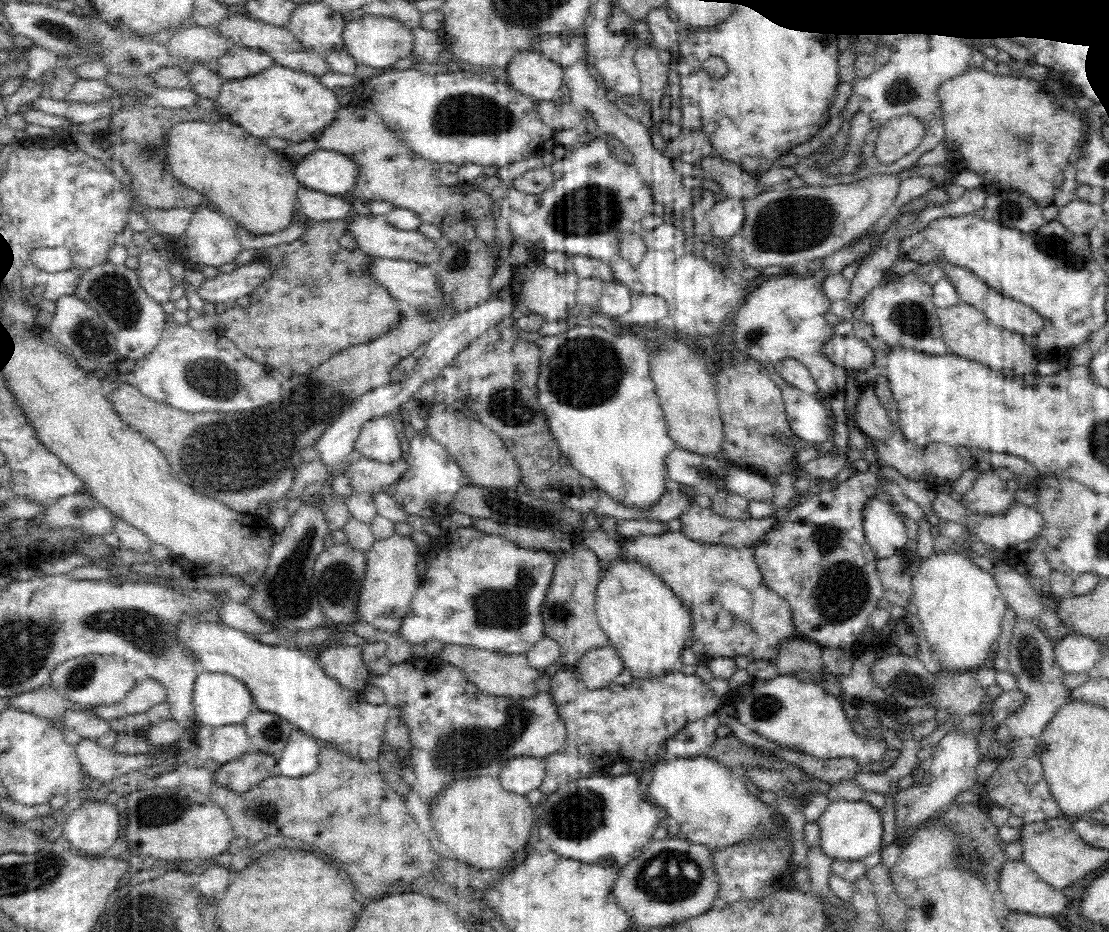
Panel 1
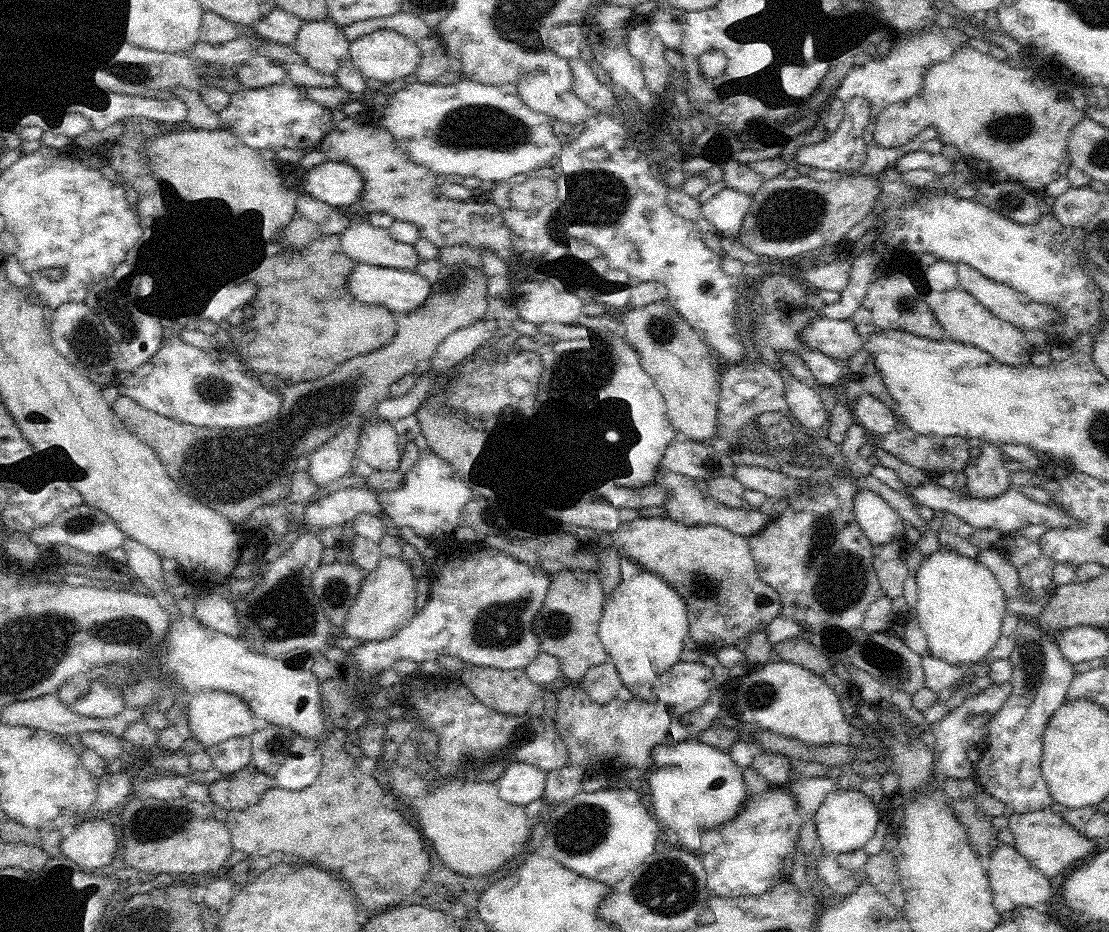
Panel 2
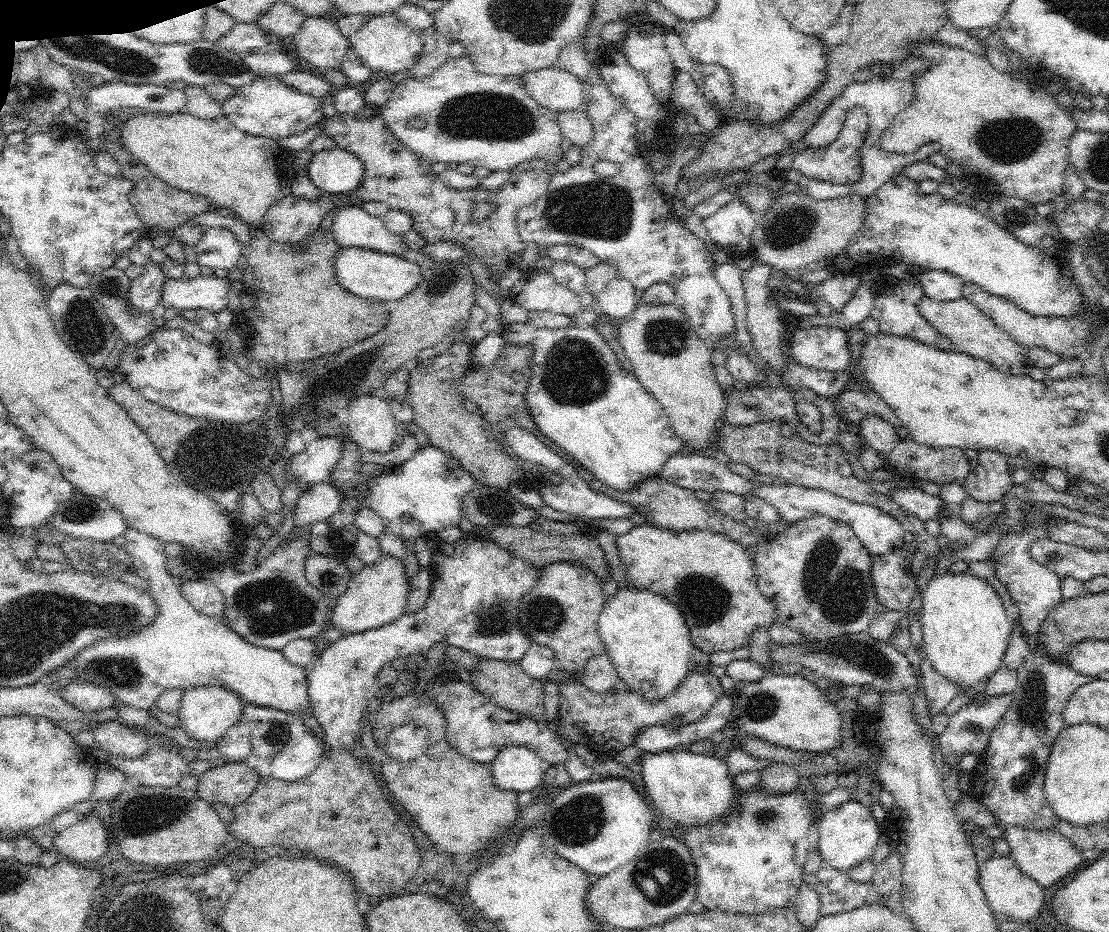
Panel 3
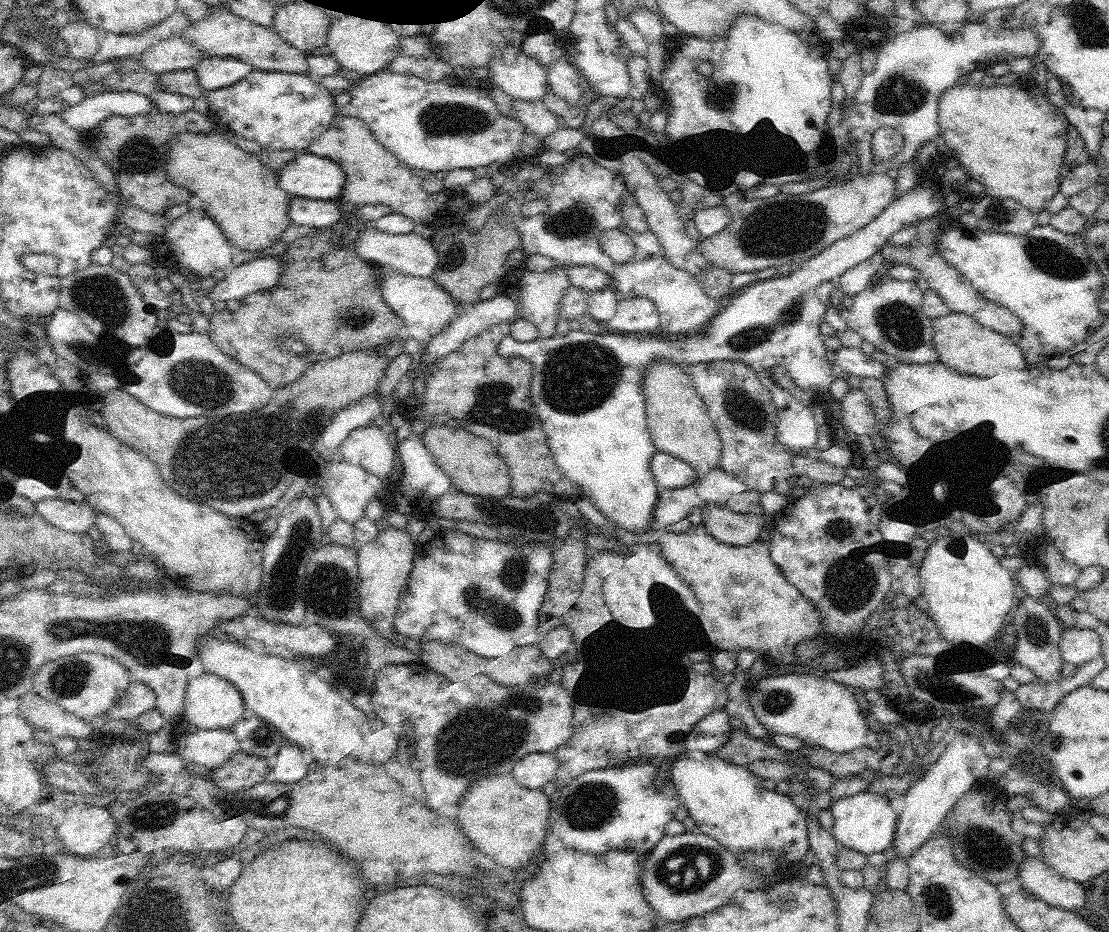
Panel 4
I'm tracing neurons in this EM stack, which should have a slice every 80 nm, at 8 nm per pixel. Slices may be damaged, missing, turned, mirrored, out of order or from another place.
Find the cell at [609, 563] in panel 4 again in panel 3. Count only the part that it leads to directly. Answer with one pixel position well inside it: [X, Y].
[647, 639]

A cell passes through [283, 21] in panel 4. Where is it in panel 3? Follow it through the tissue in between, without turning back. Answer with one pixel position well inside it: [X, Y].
[318, 42]

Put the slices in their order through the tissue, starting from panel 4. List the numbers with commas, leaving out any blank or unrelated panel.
4, 1, 2, 3

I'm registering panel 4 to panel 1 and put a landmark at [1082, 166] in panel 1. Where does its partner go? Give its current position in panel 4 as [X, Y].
[1071, 172]

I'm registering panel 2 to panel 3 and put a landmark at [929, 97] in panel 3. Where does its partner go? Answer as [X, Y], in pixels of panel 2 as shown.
[926, 85]

